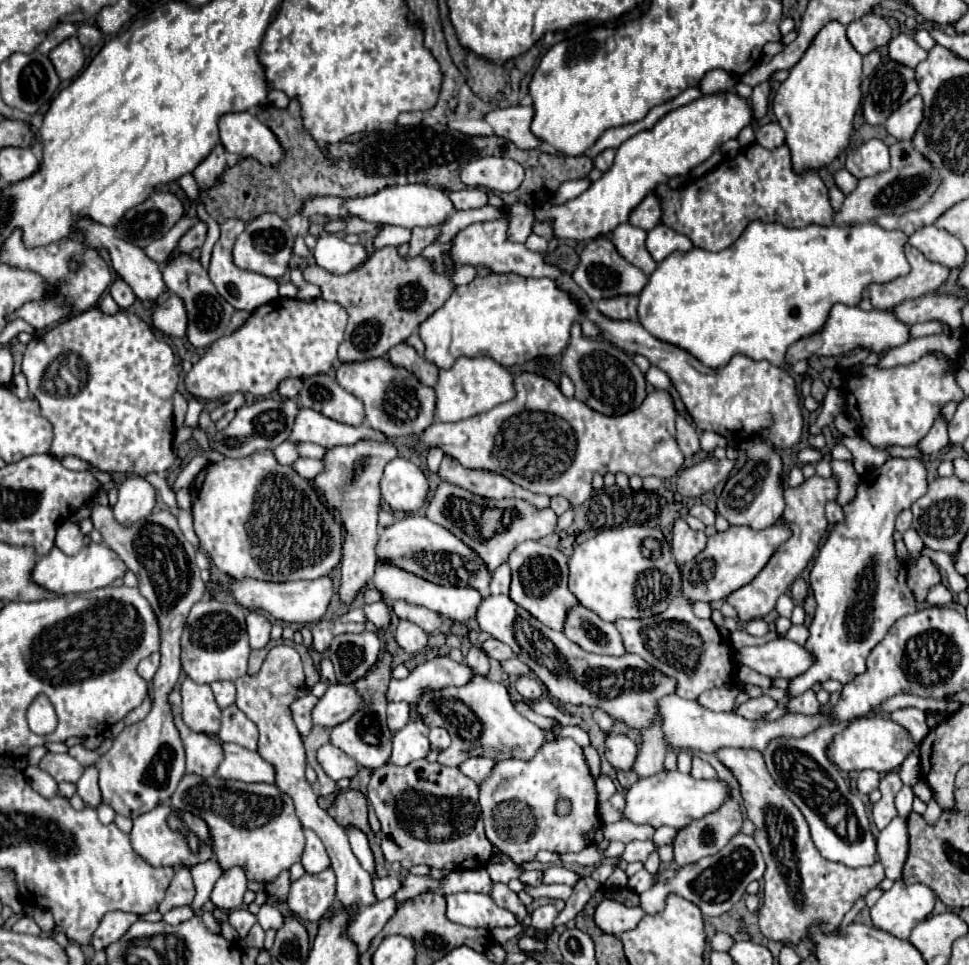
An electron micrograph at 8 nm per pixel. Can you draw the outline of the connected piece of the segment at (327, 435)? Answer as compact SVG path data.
M301 407L295 417L293 433L289 439L311 441L329 449L335 445L353 445L359 439L385 439L385 435L375 433L367 425L347 427L345 423L335 423L333 419L327 419L325 415L319 415L319 411Z

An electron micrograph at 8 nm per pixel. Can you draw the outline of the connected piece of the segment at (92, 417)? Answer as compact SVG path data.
M89 309L55 325L27 345L23 373L29 383L29 393L41 405L43 417L53 423L55 435L49 451L53 457L63 459L75 455L101 471L135 475L163 473L173 465L173 393L177 391L179 373L171 347L165 341L155 339L151 327L137 315L119 311L111 317L99 309Z

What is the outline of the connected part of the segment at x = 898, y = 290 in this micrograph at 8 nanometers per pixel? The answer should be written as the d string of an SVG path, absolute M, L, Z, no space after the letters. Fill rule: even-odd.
M905 245L905 257L911 265L911 271L903 277L897 277L889 283L871 283L867 287L871 305L881 311L889 311L895 303L915 299L927 293L935 293L941 283L945 283L949 269L941 263L929 261L921 251L911 245Z

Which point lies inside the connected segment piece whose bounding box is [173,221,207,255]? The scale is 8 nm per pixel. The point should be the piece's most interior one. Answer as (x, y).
(196, 237)

